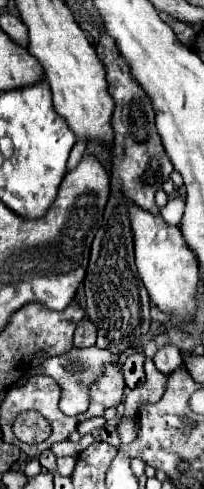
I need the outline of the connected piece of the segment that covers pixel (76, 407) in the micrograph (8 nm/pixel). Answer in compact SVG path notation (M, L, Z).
M89 346L89 348L71 348L69 352L55 356L55 358L47 358L43 362L43 374L51 376L59 386L61 386L61 410L63 414L75 416L81 414L89 408L89 388L93 384L93 380L97 380L97 376L101 376L101 372L105 372L105 368L109 364L117 364L119 356L113 356L113 352L97 348L97 346Z

